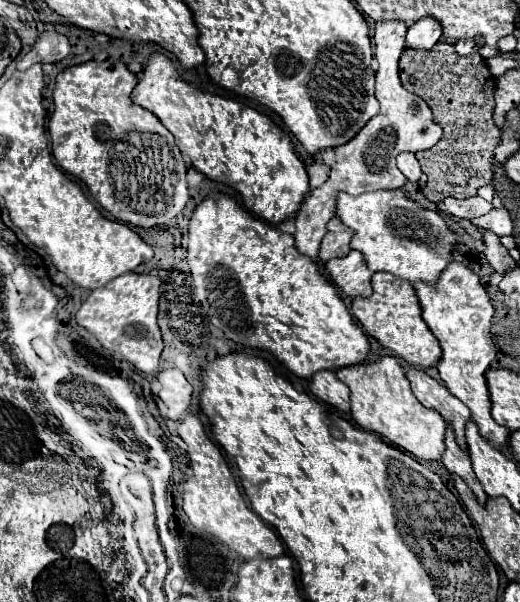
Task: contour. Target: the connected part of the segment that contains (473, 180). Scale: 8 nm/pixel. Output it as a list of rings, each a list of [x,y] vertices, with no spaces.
[[[445,36],[431,50],[405,48],[399,58],[401,84],[411,94],[417,94],[427,102],[433,112],[433,122],[443,128],[443,136],[433,148],[415,154],[421,170],[429,178],[423,194],[431,202],[443,202],[447,196],[469,198],[475,196],[481,186],[491,184],[491,160],[497,144],[501,142],[501,132],[493,124],[493,74],[489,72],[487,62],[477,52],[469,56],[459,56],[455,52],[455,42],[457,40]]]

